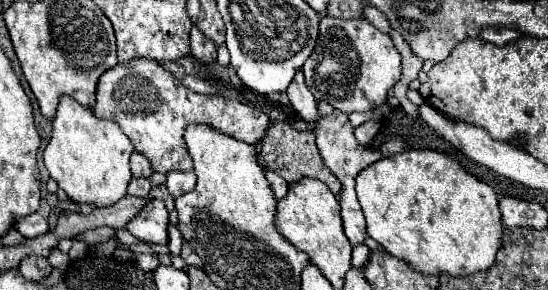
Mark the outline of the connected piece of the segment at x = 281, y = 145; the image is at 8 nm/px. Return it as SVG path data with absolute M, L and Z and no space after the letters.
M272 123L272 127L268 129L268 135L264 137L262 145L260 145L260 153L258 153L258 163L264 169L272 169L274 173L278 173L282 179L286 179L288 183L298 183L304 177L314 177L324 181L330 191L340 197L340 183L338 179L332 175L332 171L322 163L320 151L316 147L316 135L312 131L296 131L294 127L290 127L288 123Z

